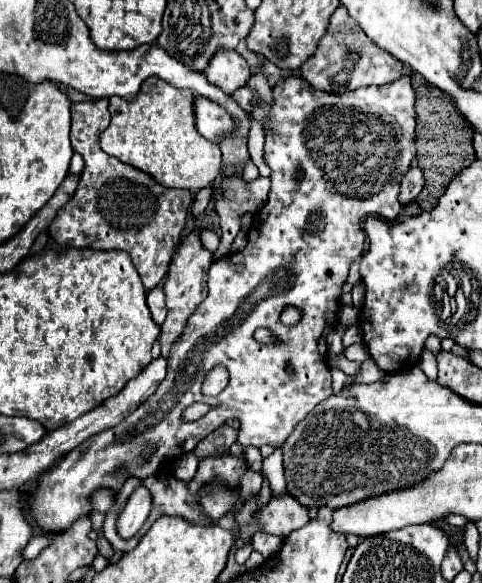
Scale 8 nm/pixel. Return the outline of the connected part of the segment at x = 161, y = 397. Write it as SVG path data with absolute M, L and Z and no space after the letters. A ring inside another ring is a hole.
M294 75L282 77L282 79L276 83L276 87L274 87L274 107L272 107L272 113L270 113L270 117L272 117L272 133L274 133L274 135L268 135L268 137L266 137L266 147L264 147L264 149L266 149L266 161L268 161L268 165L270 165L270 169L272 169L272 175L270 175L270 179L272 179L272 189L270 189L268 201L264 203L262 211L258 211L258 213L254 215L254 223L252 223L252 229L250 229L250 233L248 233L248 245L246 245L242 251L232 253L230 257L220 259L220 261L214 261L214 263L210 265L210 269L208 269L208 295L206 295L206 299L198 305L198 309L190 315L190 319L188 319L188 323L186 323L182 335L180 335L178 341L174 343L174 347L172 347L172 351L170 351L170 357L168 357L168 375L166 375L166 379L160 383L160 387L156 389L156 393L154 393L148 401L144 401L126 421L122 421L120 425L116 425L116 427L112 427L112 429L108 429L108 431L102 431L102 433L90 437L88 441L84 441L82 445L78 445L74 451L70 451L52 471L48 471L48 473L40 479L40 485L38 485L34 491L30 491L30 509L32 509L32 515L34 515L36 525L38 525L42 531L66 531L78 517L88 515L88 513L90 513L88 497L90 497L92 491L96 491L96 489L100 489L100 487L110 487L110 489L114 489L114 491L120 491L120 487L122 487L122 483L126 481L128 475L138 475L136 471L144 465L144 463L142 463L142 451L146 451L146 449L150 449L150 447L154 447L154 453L156 453L156 471L158 471L166 461L176 461L178 457L190 453L202 437L206 437L208 433L212 433L216 427L220 427L220 425L222 425L226 419L230 419L230 417L238 417L238 419L242 421L242 431L238 431L237 437L237 443L240 445L244 447L250 445L254 445L254 447L262 447L262 445L282 447L282 445L286 443L286 439L290 437L290 433L296 429L296 425L298 425L320 401L324 401L324 399L328 399L328 397L332 395L332 379L330 379L330 369L328 369L328 365L326 365L328 347L326 347L326 343L324 343L324 337L326 337L326 333L328 333L332 327L338 325L336 313L338 313L338 307L340 307L340 301L338 301L338 299L340 299L340 287L344 285L344 281L346 281L346 277L348 277L348 267L350 267L350 263L352 263L356 257L360 257L362 251L364 251L366 235L364 235L364 231L360 229L360 221L362 221L364 217L368 217L368 215L378 215L378 217L382 217L382 219L392 221L392 219L396 219L396 215L398 215L398 211L400 211L398 187L400 187L400 181L402 181L402 177L406 175L406 171L408 171L412 159L416 157L416 149L414 149L414 143L416 143L416 135L414 135L414 127L416 127L416 121L414 121L414 117L416 117L416 113L414 113L414 97L416 97L416 93L414 93L414 89L412 89L412 83L410 83L410 77L408 77L408 75L402 75L400 79L396 79L394 83L388 83L388 85L380 85L380 87L370 85L370 87L356 89L356 91L352 91L352 93L342 93L342 95L332 95L332 93L326 93L326 91L318 91L318 89L310 87L310 83L306 83L306 79L294 77ZM300 171L304 173L302 179L298 177ZM286 305L294 305L294 307L298 307L298 309L302 311L302 321L300 321L298 325L294 325L294 327L286 327L286 325L280 323L280 313L282 313L282 309L284 309ZM258 327L268 327L268 329L272 329L272 331L276 333L276 337L278 337L282 343L280 343L280 345L260 345L260 343L254 339L254 331L256 331ZM194 353L200 353L198 367L196 367L196 363L192 361L192 355L194 355ZM288 363L290 363L292 369L294 369L294 377L290 377L290 375L284 371ZM216 365L224 365L224 367L228 369L230 381L228 381L226 389L224 389L220 395L216 395L216 397L206 397L206 395L202 393L202 383L204 383L204 377L206 377ZM196 401L202 401L202 403L212 405L212 411L206 413L202 419L186 421L186 419L184 419L184 409L190 407L190 405L194 405Z

